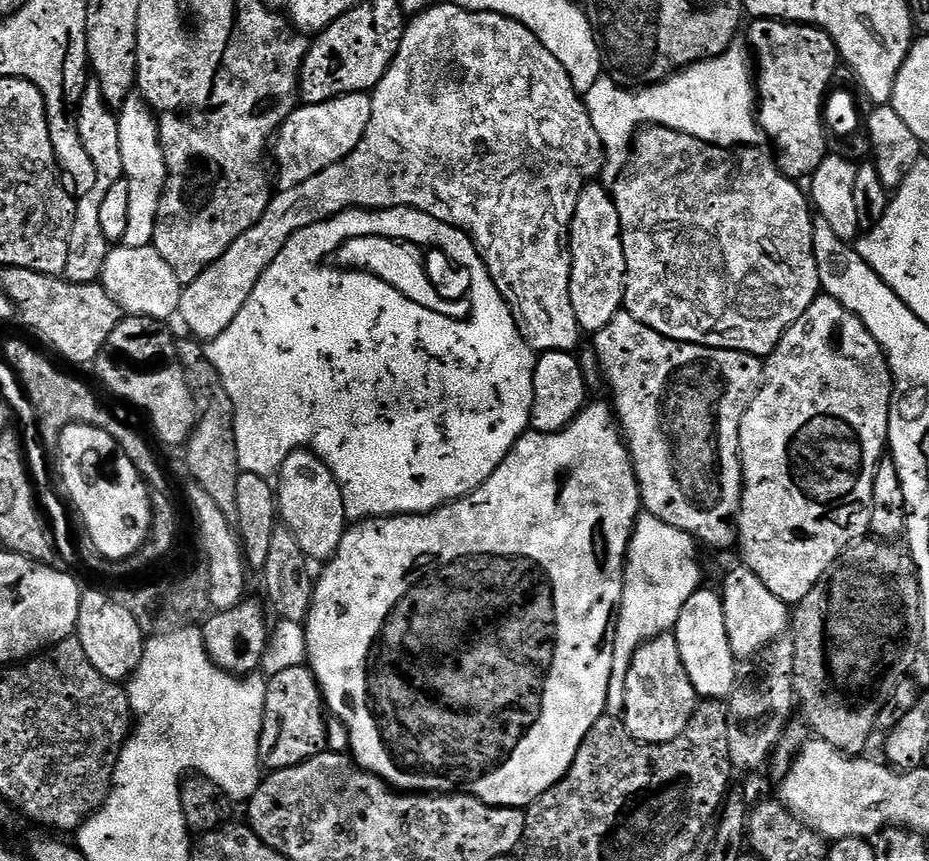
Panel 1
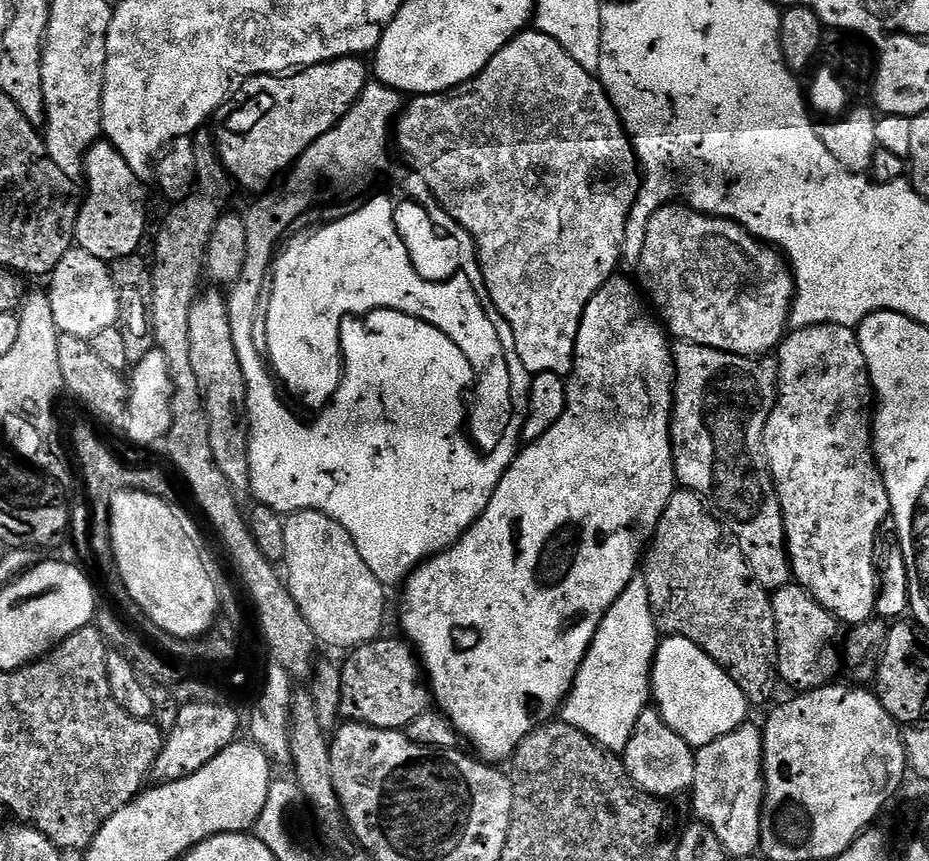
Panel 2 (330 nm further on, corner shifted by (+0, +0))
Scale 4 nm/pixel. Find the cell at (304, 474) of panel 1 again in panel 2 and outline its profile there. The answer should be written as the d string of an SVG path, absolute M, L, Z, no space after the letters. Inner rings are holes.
M306 510L293 512L285 519L286 554L282 565L286 573L286 583L294 602L298 602L298 610L310 622L310 630L314 630L317 641L321 645L329 644L332 648L351 650L359 648L361 644L369 644L371 640L381 635L380 627L384 624L384 592L385 585L370 574L370 566L362 562L362 554L358 554L358 546L354 546L354 538L321 512Z

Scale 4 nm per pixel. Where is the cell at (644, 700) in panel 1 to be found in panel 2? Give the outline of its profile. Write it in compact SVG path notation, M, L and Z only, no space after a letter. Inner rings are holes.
M652 706L645 708L638 718L638 726L634 726L634 734L630 734L630 742L622 754L622 759L628 771L628 777L649 798L680 796L683 792L685 795L694 782L696 765L694 749L682 737L674 734L670 726L666 726L662 714Z

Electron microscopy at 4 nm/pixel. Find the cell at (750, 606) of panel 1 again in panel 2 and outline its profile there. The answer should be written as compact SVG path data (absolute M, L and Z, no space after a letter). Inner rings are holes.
M795 582L782 586L777 592L771 593L771 597L778 638L776 674L779 683L793 688L791 691L796 694L823 688L825 684L833 683L837 679L836 671L841 671L842 668L842 656L838 651L838 644L835 644L836 628L838 629L836 617L831 616L806 589Z

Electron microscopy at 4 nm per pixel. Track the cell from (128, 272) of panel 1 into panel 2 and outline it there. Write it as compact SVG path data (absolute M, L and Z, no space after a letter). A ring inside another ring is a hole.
M73 246L58 262L51 273L51 280L50 286L48 285L51 310L54 311L55 324L62 334L73 334L74 337L89 341L99 331L110 329L119 323L120 290L113 282L111 269L105 261L94 258L79 246Z

